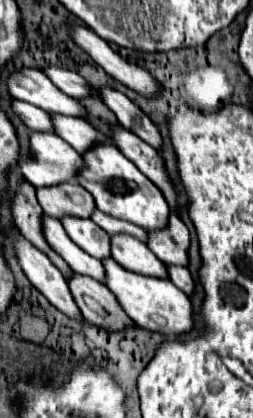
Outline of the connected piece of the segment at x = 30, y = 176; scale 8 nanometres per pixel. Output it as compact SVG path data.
M30 132L30 152L32 156L20 162L20 172L36 188L74 180L76 172L82 168L80 154L68 142L60 140L60 136L54 132Z

